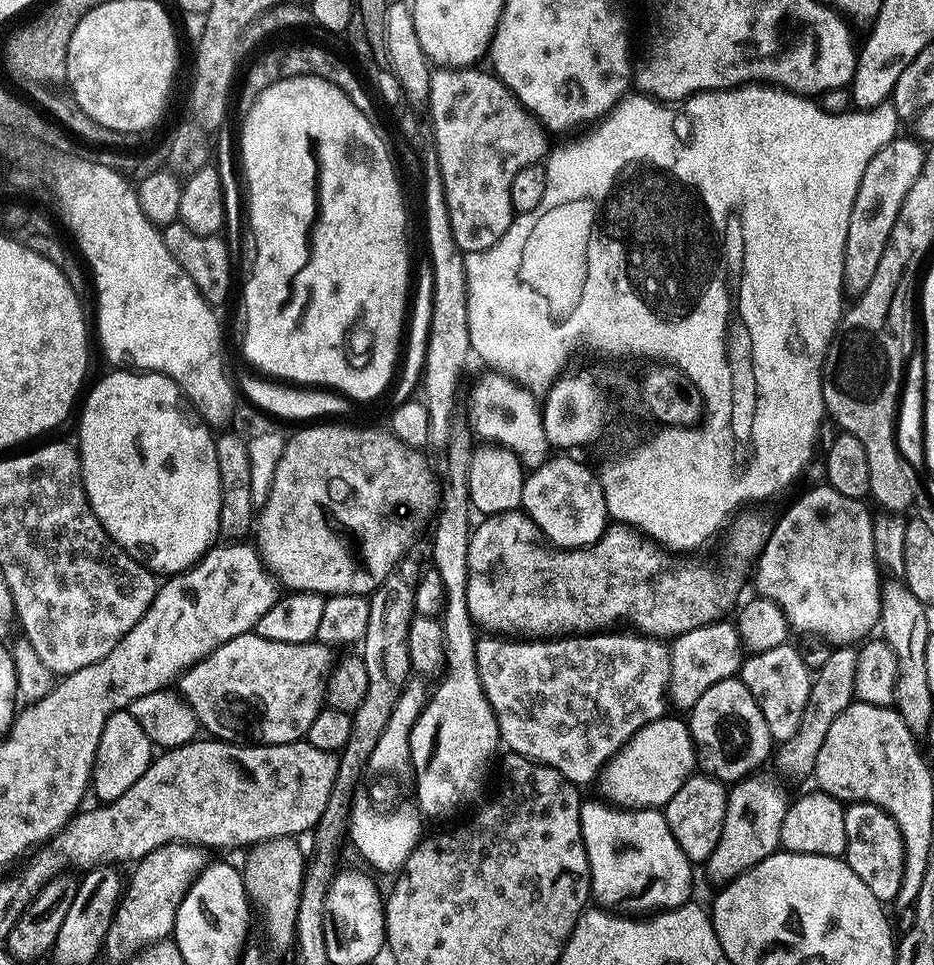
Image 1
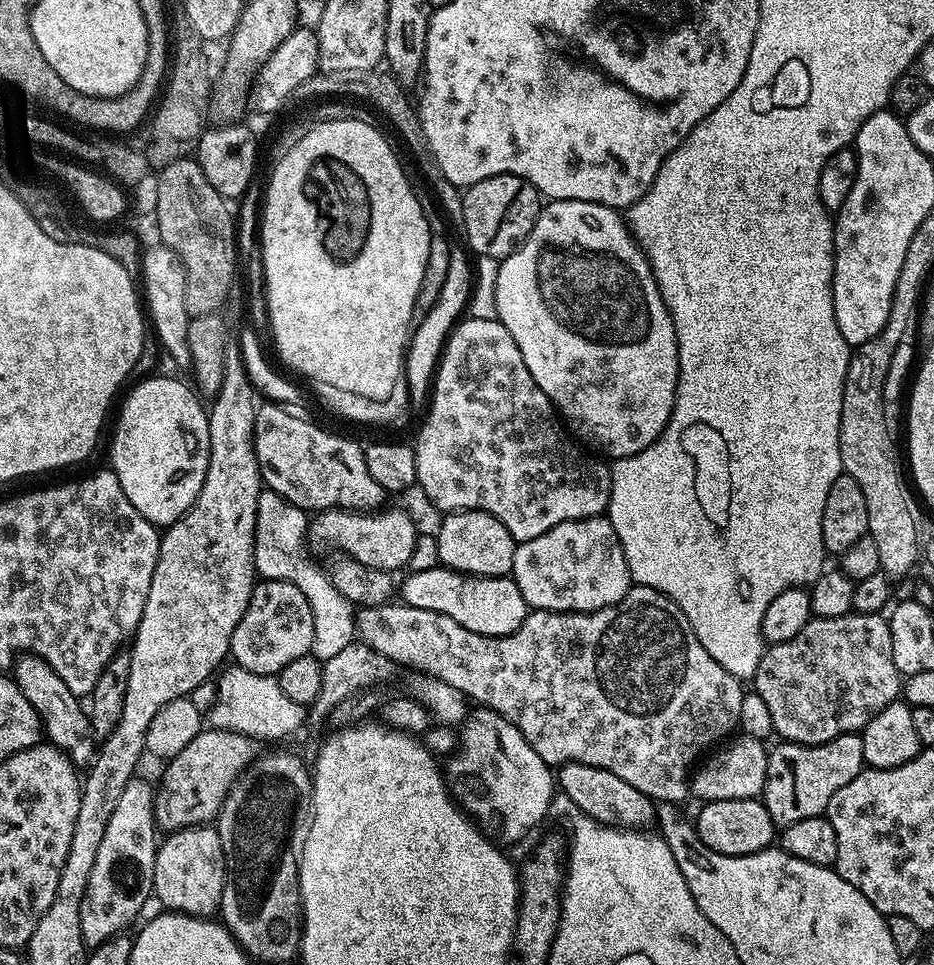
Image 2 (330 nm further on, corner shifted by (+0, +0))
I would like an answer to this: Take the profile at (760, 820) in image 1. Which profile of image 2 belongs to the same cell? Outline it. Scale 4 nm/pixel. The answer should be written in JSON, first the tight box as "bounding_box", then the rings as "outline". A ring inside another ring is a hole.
{"bounding_box":[762,735,865,830],"outline":[[[862,735],[840,736],[828,744],[819,746],[805,746],[802,744],[777,743],[776,749],[768,752],[768,773],[762,793],[762,803],[769,818],[777,829],[783,830],[794,822],[805,818],[814,818],[821,815],[827,809],[830,798],[842,790],[855,776],[860,775],[865,767],[864,755],[862,754]]]}

